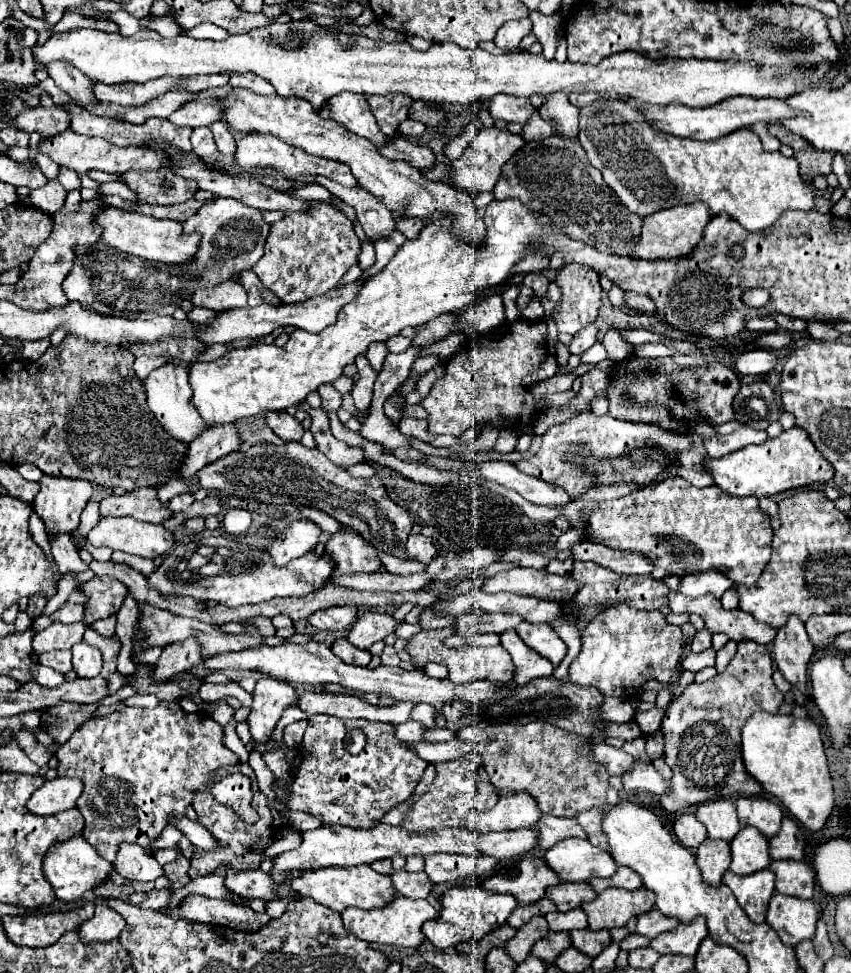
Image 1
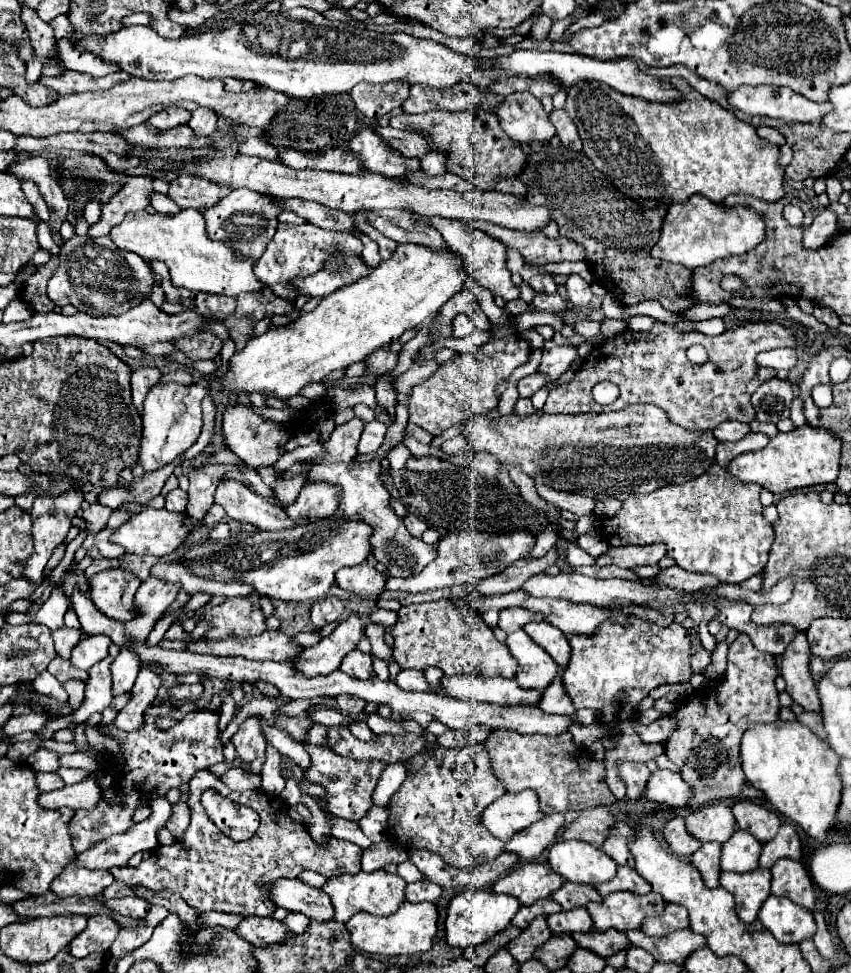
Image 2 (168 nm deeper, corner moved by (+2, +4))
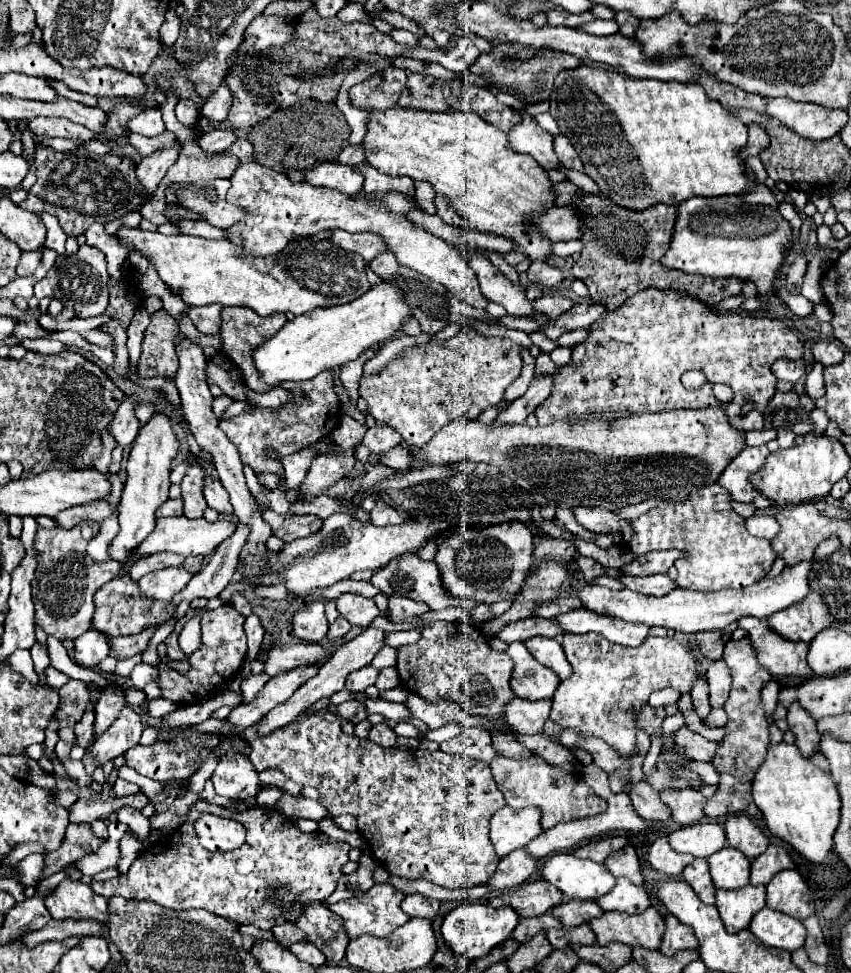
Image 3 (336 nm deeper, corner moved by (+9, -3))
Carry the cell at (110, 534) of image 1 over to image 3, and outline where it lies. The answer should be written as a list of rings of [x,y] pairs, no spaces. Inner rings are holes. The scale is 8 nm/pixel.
[[[161,517],[155,523],[153,533],[143,541],[143,545],[139,545],[139,549],[135,549],[135,553],[131,553],[131,557],[127,557],[129,563],[133,563],[135,559],[147,557],[147,555],[155,555],[155,553],[177,553],[177,555],[209,555],[215,551],[217,545],[221,545],[231,533],[235,531],[235,523],[219,519],[215,523],[209,523],[205,519],[187,519],[187,517]]]

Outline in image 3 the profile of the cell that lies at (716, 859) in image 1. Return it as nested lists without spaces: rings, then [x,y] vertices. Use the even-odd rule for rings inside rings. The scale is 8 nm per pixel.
[[[695,859],[691,865],[687,865],[687,869],[683,869],[683,879],[693,887],[703,903],[715,903],[715,885],[709,875],[707,859]]]

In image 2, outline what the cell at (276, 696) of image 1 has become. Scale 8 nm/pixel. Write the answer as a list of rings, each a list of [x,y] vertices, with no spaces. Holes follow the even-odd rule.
[[[252,716],[240,724],[238,732],[232,736],[232,744],[236,748],[236,758],[242,760],[242,770],[260,774],[266,760],[266,740],[260,732],[258,716]]]

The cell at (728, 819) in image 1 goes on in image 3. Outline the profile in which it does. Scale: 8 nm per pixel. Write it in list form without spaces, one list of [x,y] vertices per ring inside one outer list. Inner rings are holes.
[[[695,823],[679,827],[669,835],[669,843],[679,853],[709,857],[725,847],[725,831],[721,823]]]

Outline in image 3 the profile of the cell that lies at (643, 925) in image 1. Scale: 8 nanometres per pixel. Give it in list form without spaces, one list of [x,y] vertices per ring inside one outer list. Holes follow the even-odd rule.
[[[667,915],[665,933],[663,933],[659,951],[663,955],[675,955],[681,949],[697,949],[697,939],[693,935],[693,929],[683,925],[675,915]]]

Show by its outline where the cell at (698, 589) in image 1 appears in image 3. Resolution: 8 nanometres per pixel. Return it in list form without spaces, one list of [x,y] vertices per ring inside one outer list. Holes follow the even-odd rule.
[[[621,575],[621,583],[627,589],[639,591],[643,595],[653,595],[653,597],[663,597],[669,591],[677,589],[677,583],[669,575],[651,575],[651,577],[629,577],[629,575]]]

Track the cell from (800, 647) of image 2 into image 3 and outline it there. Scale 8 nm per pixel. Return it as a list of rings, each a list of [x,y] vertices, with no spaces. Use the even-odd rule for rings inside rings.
[[[797,701],[789,705],[787,723],[789,729],[795,733],[795,745],[801,749],[805,757],[811,757],[811,753],[819,751],[821,735],[817,731],[817,721]]]

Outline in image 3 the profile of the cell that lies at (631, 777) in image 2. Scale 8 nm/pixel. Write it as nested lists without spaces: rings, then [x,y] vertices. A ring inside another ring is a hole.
[[[633,781],[629,785],[629,797],[633,803],[633,809],[647,821],[669,821],[671,813],[669,809],[659,801],[659,793],[645,781]]]

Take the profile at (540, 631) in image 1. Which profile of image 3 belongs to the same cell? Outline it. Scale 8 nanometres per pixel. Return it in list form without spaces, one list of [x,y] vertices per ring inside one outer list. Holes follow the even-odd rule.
[[[531,637],[525,641],[525,647],[539,663],[553,669],[561,679],[567,679],[571,675],[571,665],[565,659],[563,647],[555,637]]]

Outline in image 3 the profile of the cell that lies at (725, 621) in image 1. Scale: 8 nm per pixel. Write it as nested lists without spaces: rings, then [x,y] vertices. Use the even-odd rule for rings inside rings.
[[[741,617],[737,621],[741,629],[749,633],[749,641],[757,653],[757,661],[773,675],[811,675],[807,665],[807,643],[787,641],[769,629],[765,619]]]

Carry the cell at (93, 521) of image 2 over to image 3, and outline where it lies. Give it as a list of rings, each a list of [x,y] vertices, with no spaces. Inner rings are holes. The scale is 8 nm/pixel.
[[[85,521],[83,525],[75,525],[71,529],[39,529],[35,537],[35,549],[41,553],[39,557],[39,567],[35,571],[35,581],[33,581],[33,601],[35,601],[35,621],[45,629],[47,635],[55,635],[59,641],[67,637],[79,637],[87,629],[91,629],[91,619],[95,613],[95,603],[93,595],[97,593],[99,587],[109,583],[111,579],[119,577],[123,573],[121,567],[105,567],[97,561],[93,561],[87,553],[85,547],[87,543],[99,533],[99,523],[97,521]]]

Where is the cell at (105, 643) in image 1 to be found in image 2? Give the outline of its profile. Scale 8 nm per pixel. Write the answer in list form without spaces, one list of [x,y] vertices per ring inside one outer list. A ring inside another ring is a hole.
[[[104,658],[94,668],[90,668],[90,680],[86,684],[84,702],[74,712],[74,722],[86,722],[94,712],[102,712],[104,708],[110,706],[112,702],[110,664],[112,664],[112,658]]]

